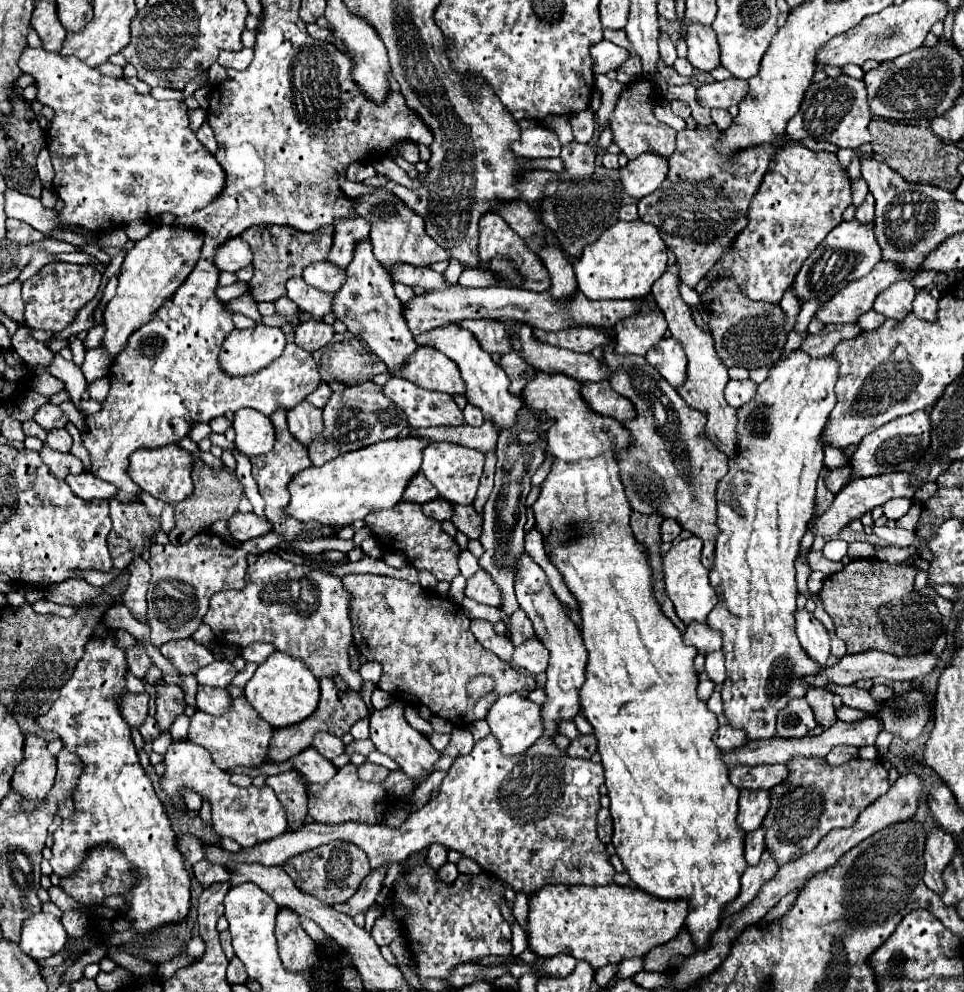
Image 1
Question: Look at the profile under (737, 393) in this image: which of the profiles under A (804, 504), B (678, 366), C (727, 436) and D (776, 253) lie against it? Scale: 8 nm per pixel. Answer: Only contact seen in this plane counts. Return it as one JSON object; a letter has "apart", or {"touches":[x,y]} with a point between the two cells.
{"A":{"touches":[750,401]},"B":"apart","C":{"touches":[725,398]},"D":"apart"}

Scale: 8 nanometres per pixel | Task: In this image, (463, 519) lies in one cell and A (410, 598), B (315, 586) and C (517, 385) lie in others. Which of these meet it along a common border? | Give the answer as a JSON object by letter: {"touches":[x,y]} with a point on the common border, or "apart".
{"A":"apart","B":"apart","C":"apart"}

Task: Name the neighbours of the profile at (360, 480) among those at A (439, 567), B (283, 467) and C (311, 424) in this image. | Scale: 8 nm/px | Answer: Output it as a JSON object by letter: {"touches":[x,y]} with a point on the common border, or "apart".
{"A":{"touches":[383,509]},"B":{"touches":[289,500]},"C":"apart"}

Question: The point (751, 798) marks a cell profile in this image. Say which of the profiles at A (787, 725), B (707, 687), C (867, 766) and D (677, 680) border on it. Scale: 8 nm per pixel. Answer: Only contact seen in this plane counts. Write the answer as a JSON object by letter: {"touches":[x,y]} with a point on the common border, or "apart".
{"A":"apart","B":"apart","C":{"touches":[768,809]},"D":{"touches":[737,814]}}

